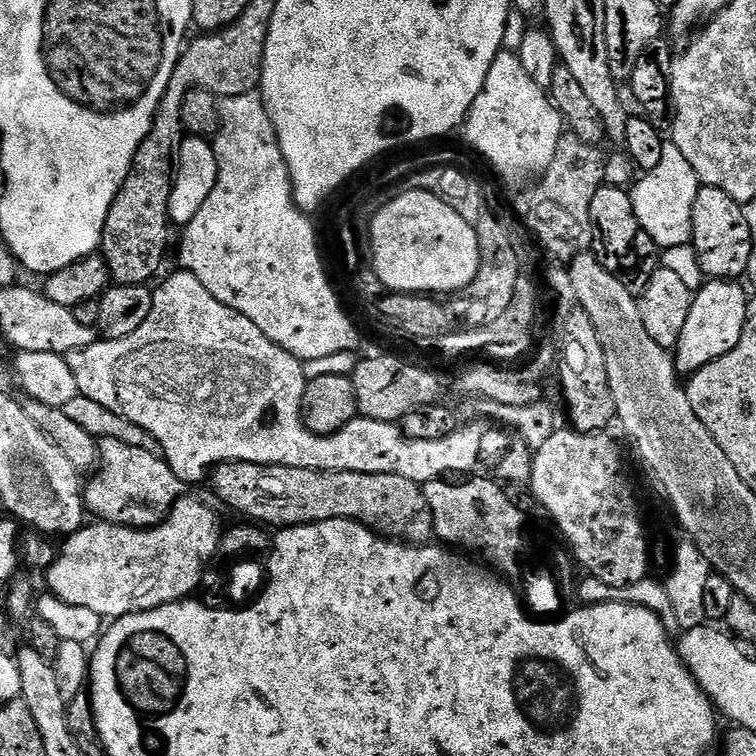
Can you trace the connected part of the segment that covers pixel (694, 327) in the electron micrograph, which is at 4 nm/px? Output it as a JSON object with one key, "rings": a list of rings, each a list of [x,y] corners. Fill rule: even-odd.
{"rings":[[[709,279],[693,295],[690,318],[686,318],[682,338],[678,338],[674,349],[677,373],[691,374],[702,370],[702,366],[722,358],[722,354],[730,354],[730,350],[738,346],[738,338],[742,338],[750,299],[749,293],[744,293],[740,286],[731,280]]]}

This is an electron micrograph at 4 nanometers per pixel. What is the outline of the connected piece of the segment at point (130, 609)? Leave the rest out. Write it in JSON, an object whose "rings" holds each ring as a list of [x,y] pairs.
{"rings":[[[188,494],[181,495],[163,524],[157,524],[155,528],[141,530],[125,528],[123,524],[88,522],[67,537],[55,553],[46,569],[47,591],[62,602],[70,602],[70,606],[86,606],[86,610],[94,610],[101,618],[121,620],[135,612],[154,610],[191,597],[195,593],[192,591],[201,587],[206,575],[204,567],[211,562],[212,555],[215,557],[219,553],[221,539],[222,527],[215,510]]]}

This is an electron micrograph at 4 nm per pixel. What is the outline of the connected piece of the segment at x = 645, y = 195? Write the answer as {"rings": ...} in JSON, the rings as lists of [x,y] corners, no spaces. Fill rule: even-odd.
{"rings":[[[665,142],[658,166],[643,173],[630,189],[634,214],[640,223],[640,230],[650,234],[657,249],[680,250],[691,245],[694,198],[698,198],[701,187],[694,166],[686,162],[682,150],[678,150],[674,143]]]}

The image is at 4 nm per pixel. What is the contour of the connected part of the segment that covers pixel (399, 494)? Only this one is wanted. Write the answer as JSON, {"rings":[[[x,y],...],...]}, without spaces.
{"rings":[[[232,460],[228,464],[217,464],[211,469],[211,476],[212,492],[226,507],[233,508],[244,515],[241,517],[264,526],[276,524],[275,527],[281,529],[327,520],[355,520],[358,524],[365,524],[378,536],[405,544],[424,546],[434,536],[434,518],[430,502],[426,502],[423,487],[410,478],[402,478],[397,472],[323,472],[309,468]]]}

